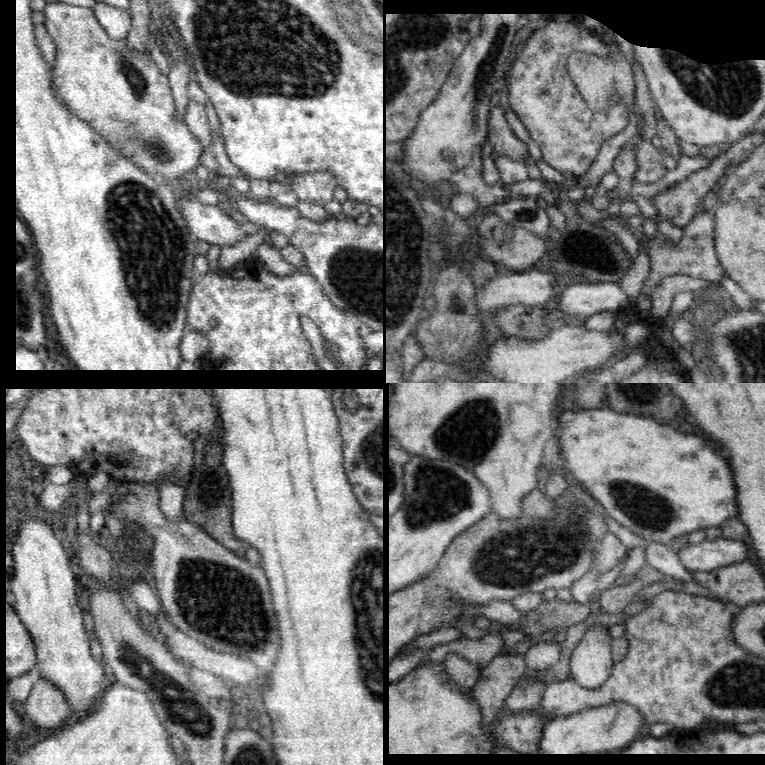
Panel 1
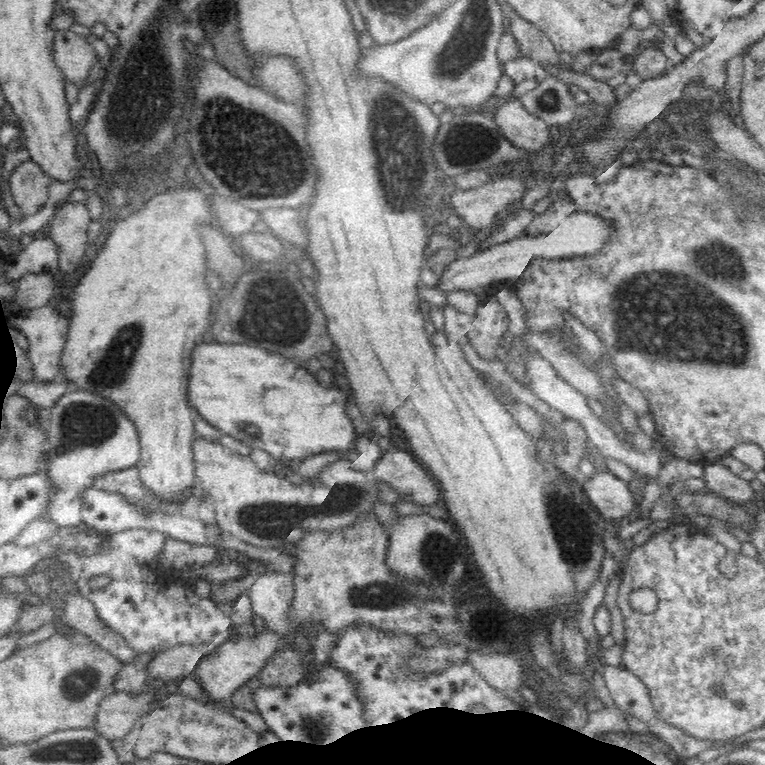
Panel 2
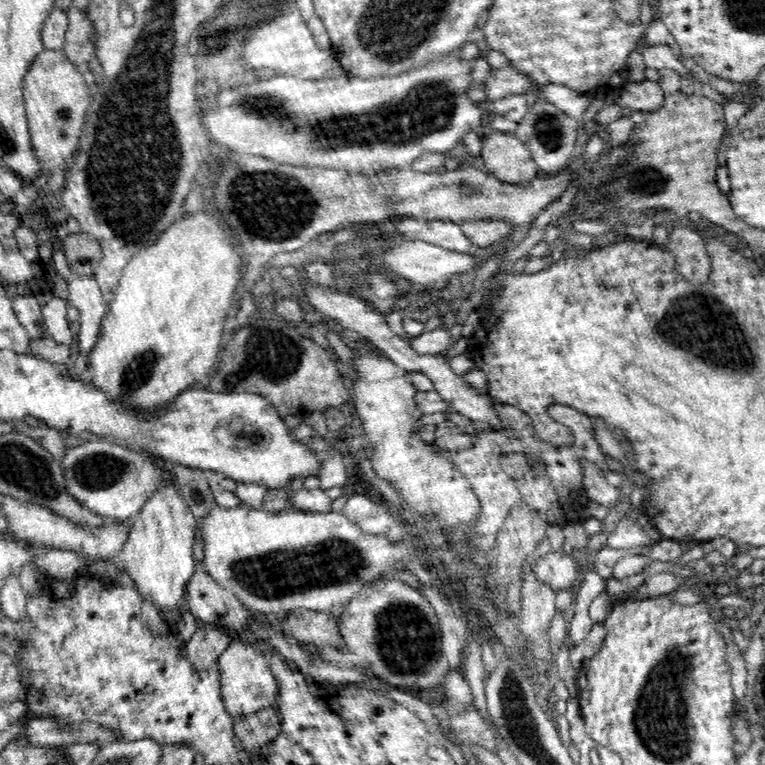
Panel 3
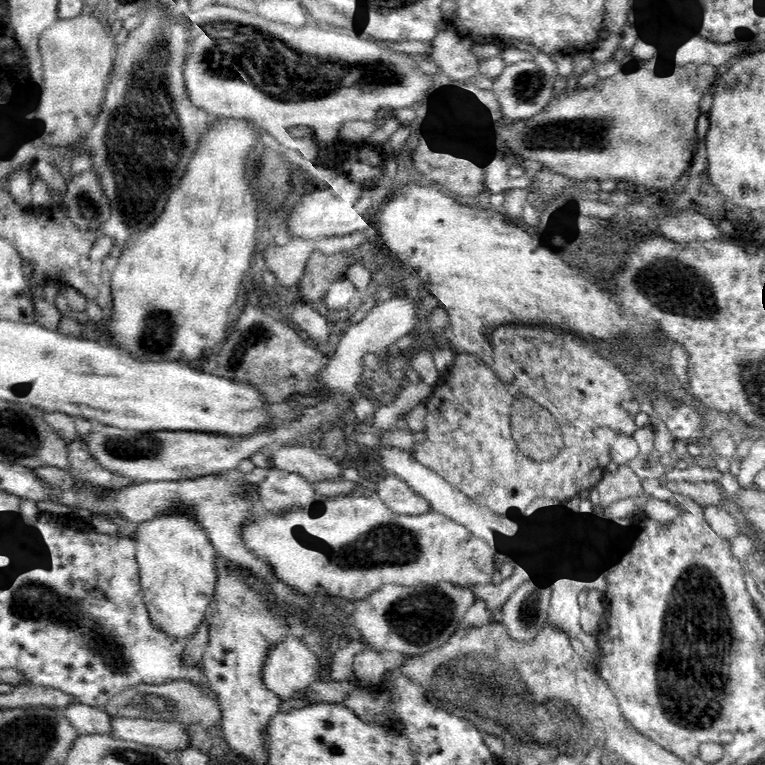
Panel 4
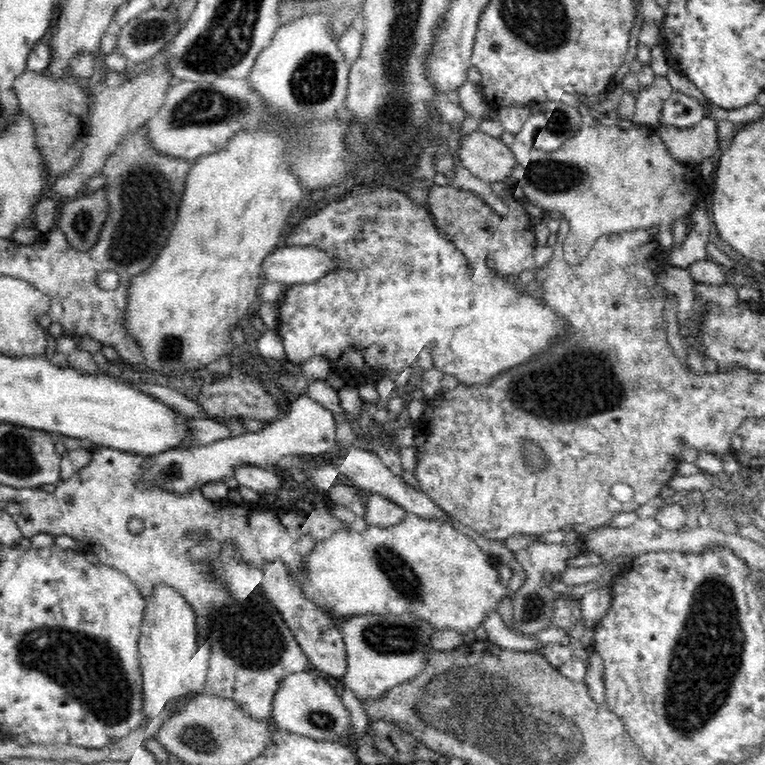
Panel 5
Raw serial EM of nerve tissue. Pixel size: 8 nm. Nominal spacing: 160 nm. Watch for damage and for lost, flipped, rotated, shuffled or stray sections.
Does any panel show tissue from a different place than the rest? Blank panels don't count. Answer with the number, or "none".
none

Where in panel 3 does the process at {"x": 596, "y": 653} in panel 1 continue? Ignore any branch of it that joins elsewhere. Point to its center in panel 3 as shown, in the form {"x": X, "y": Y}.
{"x": 247, "y": 683}

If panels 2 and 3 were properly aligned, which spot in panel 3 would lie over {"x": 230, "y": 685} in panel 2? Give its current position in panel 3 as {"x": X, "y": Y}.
{"x": 189, "y": 760}

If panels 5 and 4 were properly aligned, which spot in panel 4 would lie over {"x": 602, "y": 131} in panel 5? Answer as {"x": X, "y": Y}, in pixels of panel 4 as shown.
{"x": 581, "y": 84}

